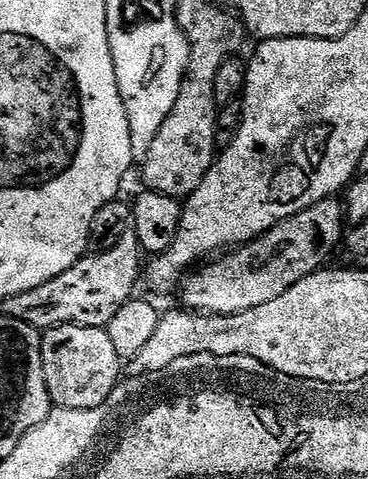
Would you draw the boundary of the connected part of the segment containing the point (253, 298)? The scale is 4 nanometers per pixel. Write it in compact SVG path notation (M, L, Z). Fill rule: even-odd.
M334 198L321 200L318 204L284 218L267 229L257 240L239 244L233 250L191 271L180 284L181 307L211 316L231 316L250 310L252 306L270 302L272 298L300 282L300 278L323 267L322 255L337 240L339 243L343 239L342 220L344 221L343 205Z

